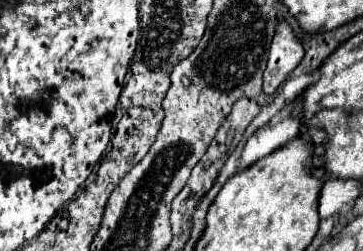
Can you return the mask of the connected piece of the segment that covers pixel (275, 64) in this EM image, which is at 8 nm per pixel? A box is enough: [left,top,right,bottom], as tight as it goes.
[263,18,303,94]

